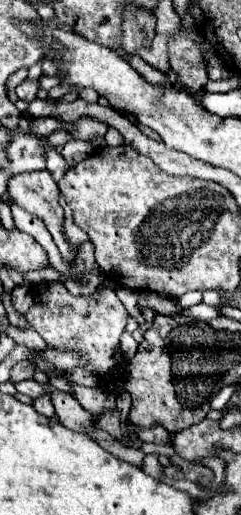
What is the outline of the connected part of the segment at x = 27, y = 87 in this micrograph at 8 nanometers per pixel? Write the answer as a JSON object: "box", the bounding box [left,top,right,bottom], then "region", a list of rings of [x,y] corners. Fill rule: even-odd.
{"box":[16,78,40,104],"region":[[[26,78],[26,80],[16,88],[16,94],[18,94],[18,100],[24,100],[24,102],[30,104],[32,100],[36,100],[38,90],[40,90],[38,80],[30,80],[30,78]]]}

